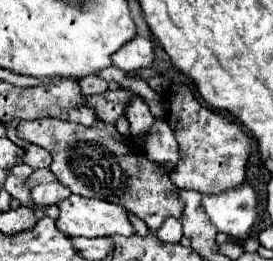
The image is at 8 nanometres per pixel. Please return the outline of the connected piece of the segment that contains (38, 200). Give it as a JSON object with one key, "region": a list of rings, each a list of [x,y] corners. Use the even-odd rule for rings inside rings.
{"region":[[[59,181],[47,183],[47,185],[37,185],[37,187],[31,191],[31,201],[33,201],[33,205],[35,205],[37,217],[39,217],[39,219],[45,217],[43,211],[45,211],[49,205],[55,205],[57,201],[63,201],[63,199],[69,197],[69,195],[71,195],[69,187],[61,185]]]}

